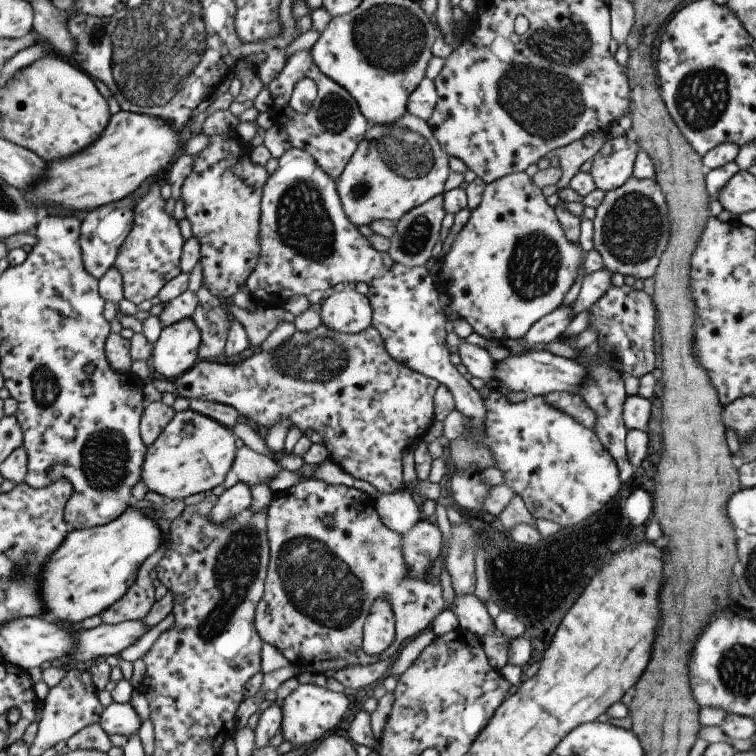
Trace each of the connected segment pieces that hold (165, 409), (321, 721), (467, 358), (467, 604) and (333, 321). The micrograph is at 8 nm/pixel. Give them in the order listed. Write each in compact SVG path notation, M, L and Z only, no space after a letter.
M160 401L145 404L138 426L139 436L145 447L157 439L163 428L171 422L174 414L171 407L165 406Z
M313 684L298 685L291 694L288 694L281 703L281 723L279 733L283 741L291 742L293 748L307 744L311 748L330 732L342 730L344 726L343 714L347 710L349 702L346 693L331 692L324 687Z
M461 340L455 349L454 358L465 367L471 377L481 379L484 383L493 379L493 368L496 362L491 360L484 348Z
M474 595L455 598L449 610L455 614L458 628L479 639L485 635L499 634L486 608Z
M352 285L347 286L344 290L333 292L327 296L319 310L320 324L327 326L330 330L344 334L358 334L371 325L372 312L366 296L355 292Z

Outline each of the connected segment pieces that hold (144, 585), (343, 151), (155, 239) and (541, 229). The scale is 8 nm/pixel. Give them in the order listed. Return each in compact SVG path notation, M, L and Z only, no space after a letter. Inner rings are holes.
M163 541L155 548L155 553L144 562L135 582L127 588L127 592L109 608L99 614L102 624L115 625L121 622L141 621L154 604L154 588L149 579L149 569L155 566L157 560L167 550L168 544Z
M310 50L294 52L287 60L278 76L268 84L267 90L271 96L272 104L267 110L272 125L285 132L287 143L291 147L305 150L315 164L331 179L343 172L345 164L353 155L357 144L363 140L368 122L359 114L355 100L349 96L341 86L332 79L324 76L311 59ZM297 79L311 79L316 86L315 98L311 102L311 108L304 114L294 112L288 104L294 82Z
M164 179L153 180L133 206L133 219L127 237L117 250L112 267L119 272L122 282L122 298L136 307L144 300L150 300L171 278L180 274L179 262L184 244L178 223L173 214L164 210L165 200L160 196L160 186Z
M525 173L507 174L498 180L485 184L485 188L481 194L481 202L470 211L469 220L455 234L449 250L445 254L442 254L439 259L441 280L448 281L447 296L449 296L449 302L447 302L446 306L442 307L444 318L449 321L455 319L464 320L471 327L473 333L483 337L487 341L503 342L508 339L519 339L537 320L540 320L543 316L553 312L553 310L556 310L560 306L563 296L567 294L575 280L575 276L577 276L581 260L583 260L581 248L579 248L578 244L569 242L563 236L563 230L559 228L554 208L551 208L547 204L543 194L541 194L541 190L531 184L529 176Z

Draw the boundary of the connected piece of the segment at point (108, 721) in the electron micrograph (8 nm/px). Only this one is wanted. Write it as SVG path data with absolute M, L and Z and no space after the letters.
M112 702L112 704L103 707L97 723L107 736L129 737L131 734L136 734L140 727L139 718L128 703Z

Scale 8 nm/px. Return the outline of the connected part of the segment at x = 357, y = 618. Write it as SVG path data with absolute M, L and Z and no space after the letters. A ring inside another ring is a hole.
M308 479L299 481L290 488L285 488L284 490L273 493L271 502L269 502L269 505L266 507L265 530L267 534L269 559L264 577L263 596L261 596L261 600L257 602L257 606L255 606L253 628L255 628L255 633L259 636L262 643L275 646L275 650L279 650L279 652L285 656L288 663L295 666L300 671L317 672L326 675L343 668L348 668L349 666L368 666L369 664L373 664L373 662L387 660L387 658L391 658L391 656L396 656L398 651L406 645L409 640L419 635L425 628L430 627L433 618L435 618L443 608L447 608L441 597L441 582L439 582L439 574L441 574L441 570L443 570L442 556L440 555L439 558L435 558L435 560L431 562L431 568L427 568L421 576L411 576L411 568L407 568L407 564L405 564L405 560L403 560L401 550L402 536L388 530L381 524L374 505L374 498L368 497L355 488L347 488L341 485L327 486L327 484L321 482L321 480ZM325 516L330 516L332 523L324 524L323 518ZM377 596L387 596L392 604L396 604L396 636L393 642L391 642L391 645L384 652L381 652L378 656L367 656L362 650L362 627L367 612L369 611L369 606L373 604L373 600L375 600Z

